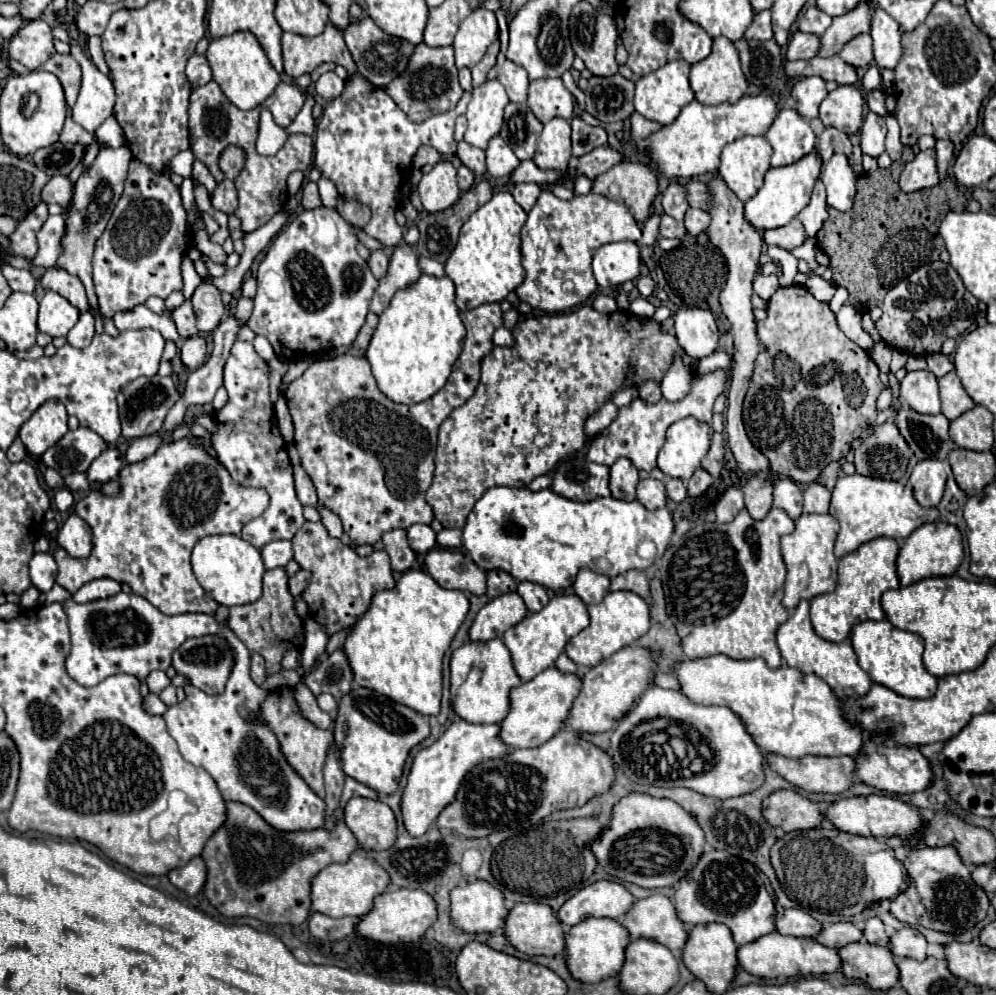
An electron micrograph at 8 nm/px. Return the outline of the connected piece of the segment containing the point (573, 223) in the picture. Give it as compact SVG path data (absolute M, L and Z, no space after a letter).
M542 191L522 227L522 267L526 271L526 279L516 289L516 295L520 301L528 303L532 309L538 309L544 313L562 313L562 311L574 309L576 305L584 303L598 291L598 283L592 275L594 251L600 245L606 245L612 241L638 241L638 239L640 239L640 227L624 203L616 203L596 193L574 195L572 199L564 201L552 195L550 191Z

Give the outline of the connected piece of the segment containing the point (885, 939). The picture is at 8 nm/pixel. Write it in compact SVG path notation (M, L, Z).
M878 917L868 919L864 927L864 939L872 945L890 945L890 937L884 931L884 923Z

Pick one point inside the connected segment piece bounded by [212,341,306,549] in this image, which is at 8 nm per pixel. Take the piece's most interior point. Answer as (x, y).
(249, 444)

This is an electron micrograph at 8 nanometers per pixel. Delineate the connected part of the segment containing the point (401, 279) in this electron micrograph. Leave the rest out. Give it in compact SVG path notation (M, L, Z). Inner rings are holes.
M408 243L394 247L390 263L388 263L388 271L378 281L378 287L374 291L370 311L380 315L390 305L394 293L402 287L408 287L408 285L416 283L416 279L420 275L422 275L422 271L420 271L420 265L418 265L416 247L408 245Z

